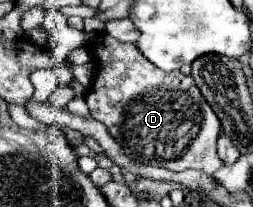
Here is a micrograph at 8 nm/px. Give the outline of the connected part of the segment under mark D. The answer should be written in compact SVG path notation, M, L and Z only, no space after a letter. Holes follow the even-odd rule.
M106 33L99 34L97 42L90 48L94 58L99 59L100 67L95 67L98 74L95 74L91 91L85 95L85 103L91 117L101 121L123 149L129 149L125 155L137 163L153 163L155 167L165 167L169 171L201 169L205 173L215 173L223 165L217 157L221 123L209 103L205 103L201 91L197 91L191 75L183 75L181 71L165 73L159 67L153 67L153 63L149 63L149 59L137 51L135 44L118 42ZM103 79L117 79L117 85L103 85Z

